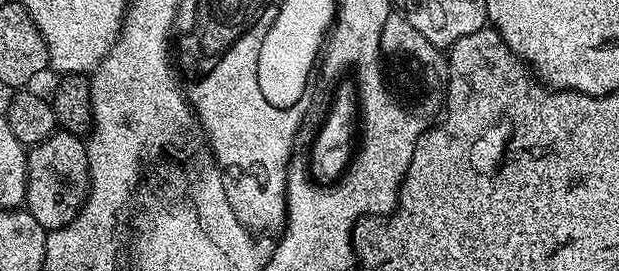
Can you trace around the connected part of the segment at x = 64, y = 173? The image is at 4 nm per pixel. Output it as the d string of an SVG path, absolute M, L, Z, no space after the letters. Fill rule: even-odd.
M56 129L40 143L27 151L27 197L25 210L50 233L61 229L73 217L89 197L89 176L87 144L72 131Z

